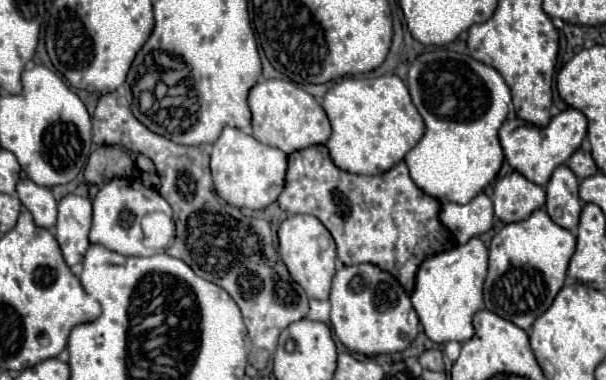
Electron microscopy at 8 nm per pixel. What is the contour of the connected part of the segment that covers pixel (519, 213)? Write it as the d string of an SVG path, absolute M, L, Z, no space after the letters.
M513 171L497 181L493 195L495 215L503 223L523 221L535 209L545 205L545 189Z

